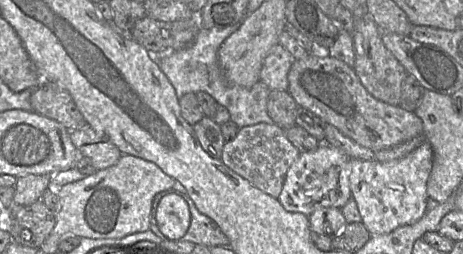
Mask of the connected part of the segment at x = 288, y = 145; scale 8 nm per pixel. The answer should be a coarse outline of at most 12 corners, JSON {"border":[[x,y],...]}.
{"border":[[239,128],[220,160],[278,198],[299,157],[285,130]]}

